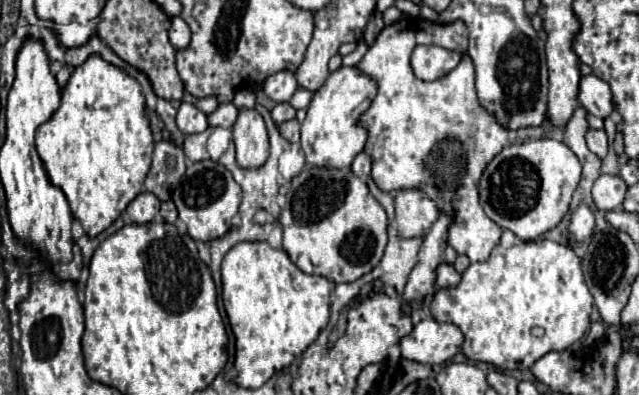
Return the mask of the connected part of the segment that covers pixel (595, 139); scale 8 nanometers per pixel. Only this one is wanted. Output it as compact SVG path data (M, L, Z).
M589 129L589 133L587 133L587 145L589 145L589 149L591 149L599 159L605 157L605 153L607 153L607 133L605 133L605 131Z

